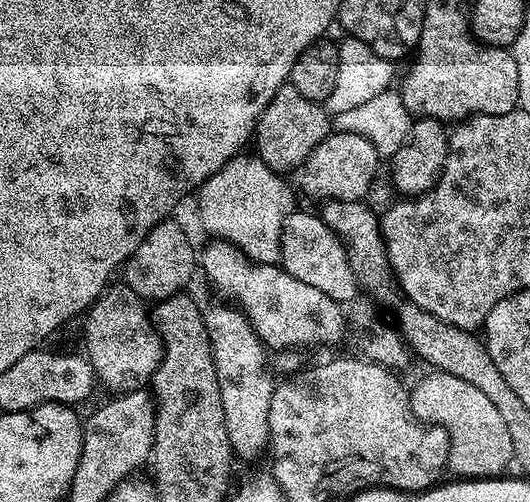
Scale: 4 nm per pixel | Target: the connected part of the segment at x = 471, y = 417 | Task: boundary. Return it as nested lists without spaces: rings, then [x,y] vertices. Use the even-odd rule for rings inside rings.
[[[442,370],[429,372],[426,378],[418,380],[409,390],[409,403],[413,415],[431,426],[442,426],[449,433],[449,465],[462,479],[496,479],[504,475],[509,462],[514,461],[511,432],[499,416],[499,408],[467,380],[451,376]]]

